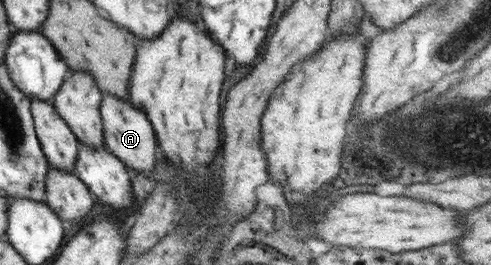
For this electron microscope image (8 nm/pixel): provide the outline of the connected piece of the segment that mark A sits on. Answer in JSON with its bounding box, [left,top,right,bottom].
[102,93,157,175]

